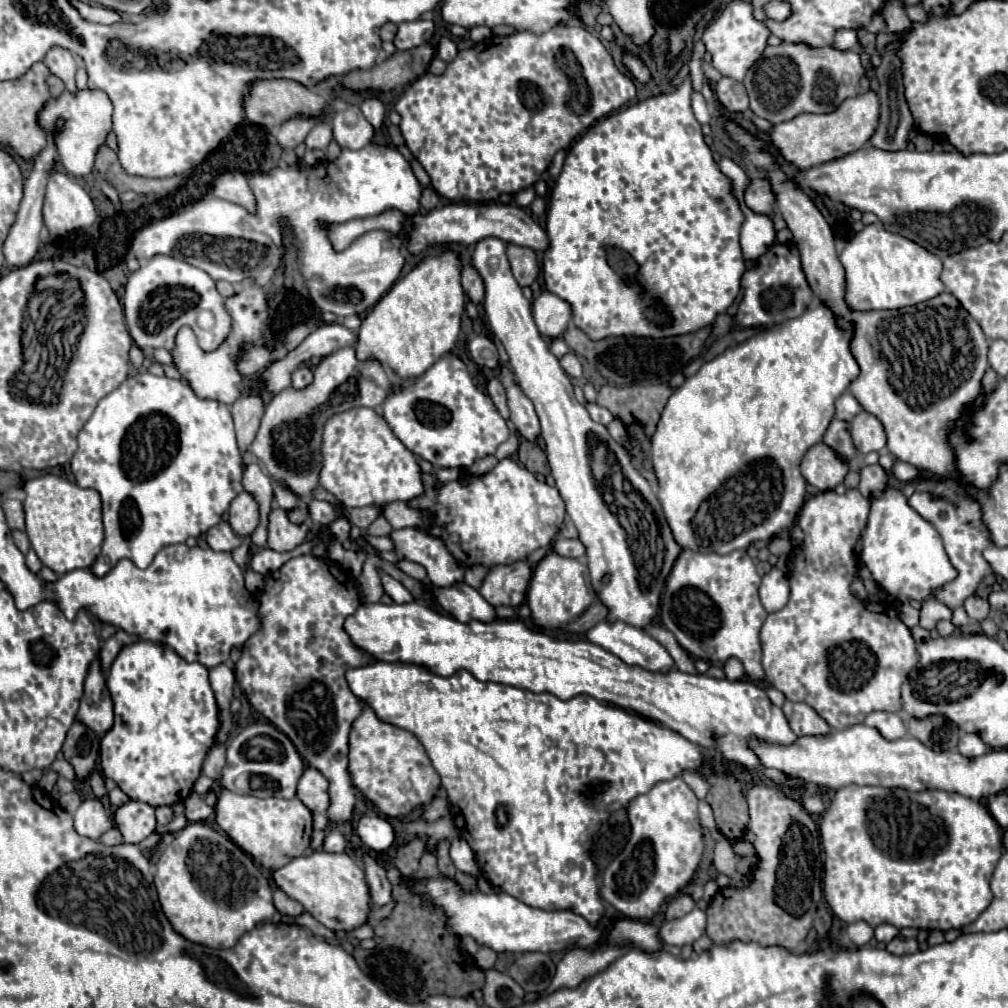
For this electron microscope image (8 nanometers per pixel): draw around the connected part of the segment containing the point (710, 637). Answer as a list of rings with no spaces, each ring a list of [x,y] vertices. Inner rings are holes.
[[[681,551],[661,595],[661,621],[677,637],[679,645],[707,663],[725,663],[729,657],[743,661],[753,679],[763,679],[759,631],[767,617],[759,601],[761,577],[745,551],[727,555]]]

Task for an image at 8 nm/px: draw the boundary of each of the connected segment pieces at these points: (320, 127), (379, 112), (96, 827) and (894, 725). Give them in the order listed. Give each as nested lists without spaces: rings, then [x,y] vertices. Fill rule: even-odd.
[[[319,121],[319,123],[309,131],[309,135],[307,135],[307,139],[305,139],[305,145],[307,145],[307,149],[321,149],[321,151],[325,151],[331,139],[333,139],[333,135],[331,135],[331,125],[329,125],[327,121]]]
[[[365,99],[361,103],[361,113],[365,115],[365,119],[371,123],[375,131],[381,131],[383,119],[385,119],[385,107],[379,99]]]
[[[99,799],[83,801],[81,807],[75,811],[73,821],[75,821],[75,831],[89,839],[99,839],[101,833],[113,827]]]
[[[869,713],[869,717],[865,717],[865,725],[875,727],[889,741],[901,739],[907,735],[903,719],[895,713]]]

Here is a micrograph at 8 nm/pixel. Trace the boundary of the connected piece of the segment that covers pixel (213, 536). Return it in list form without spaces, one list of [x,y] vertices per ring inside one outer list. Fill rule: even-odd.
[[[221,521],[215,527],[211,527],[205,533],[205,539],[207,539],[207,545],[213,551],[233,551],[235,547],[241,545],[241,539],[233,533],[233,529],[225,521]]]

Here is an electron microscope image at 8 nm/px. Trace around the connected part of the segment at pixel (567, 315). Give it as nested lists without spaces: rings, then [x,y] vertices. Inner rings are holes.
[[[543,291],[533,301],[533,319],[541,335],[547,335],[547,337],[563,335],[571,317],[573,317],[571,305],[561,297],[557,297],[555,293]]]

